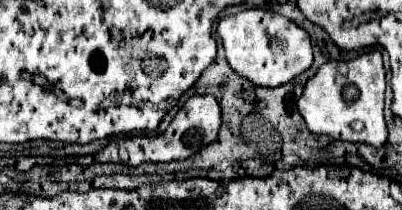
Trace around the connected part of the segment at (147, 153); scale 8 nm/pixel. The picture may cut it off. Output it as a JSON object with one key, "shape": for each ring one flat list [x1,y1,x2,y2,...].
{"shape":[[195,95,191,97,181,111,175,115,165,133,153,137,131,137,131,165,141,165,145,161,175,161,187,159,207,145,215,143,221,125,221,109,215,97,211,95]]}

